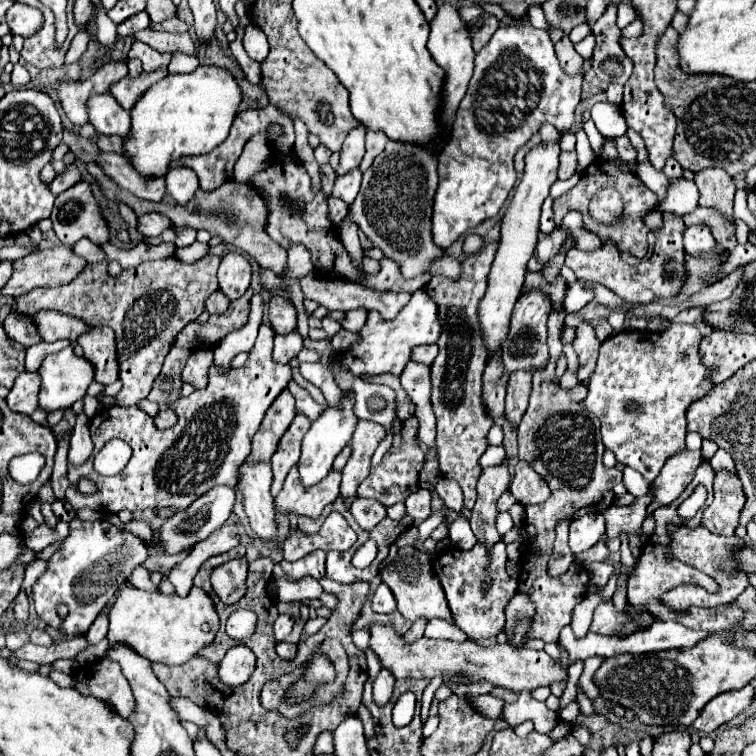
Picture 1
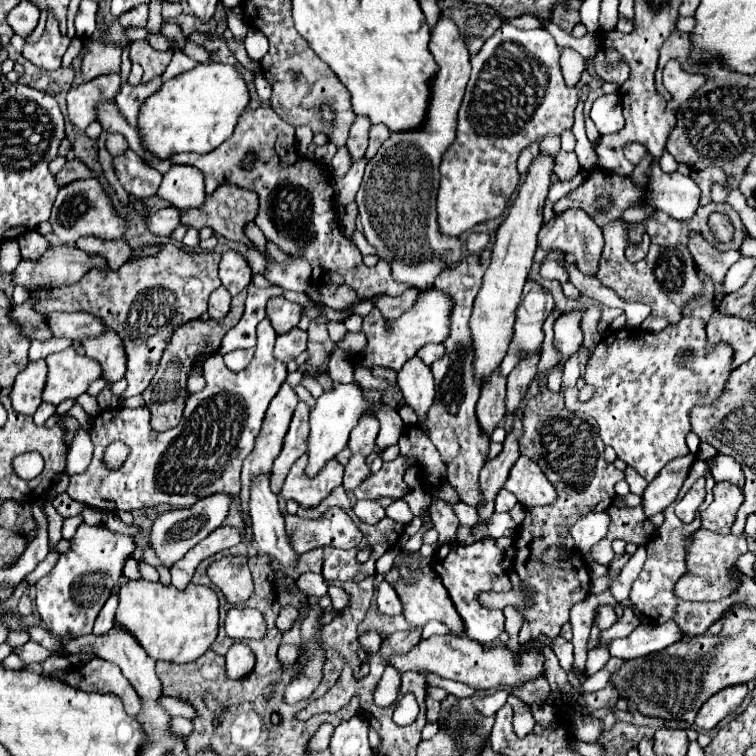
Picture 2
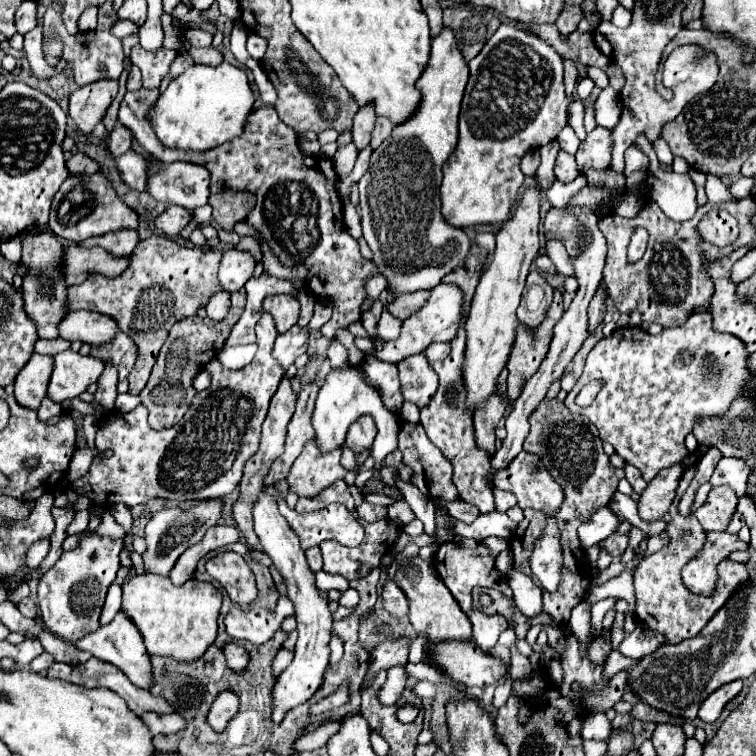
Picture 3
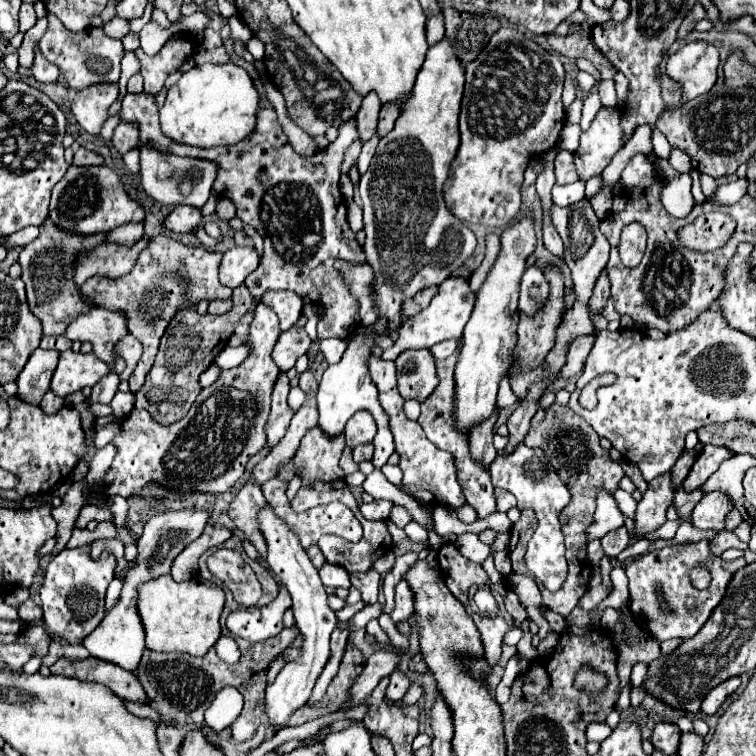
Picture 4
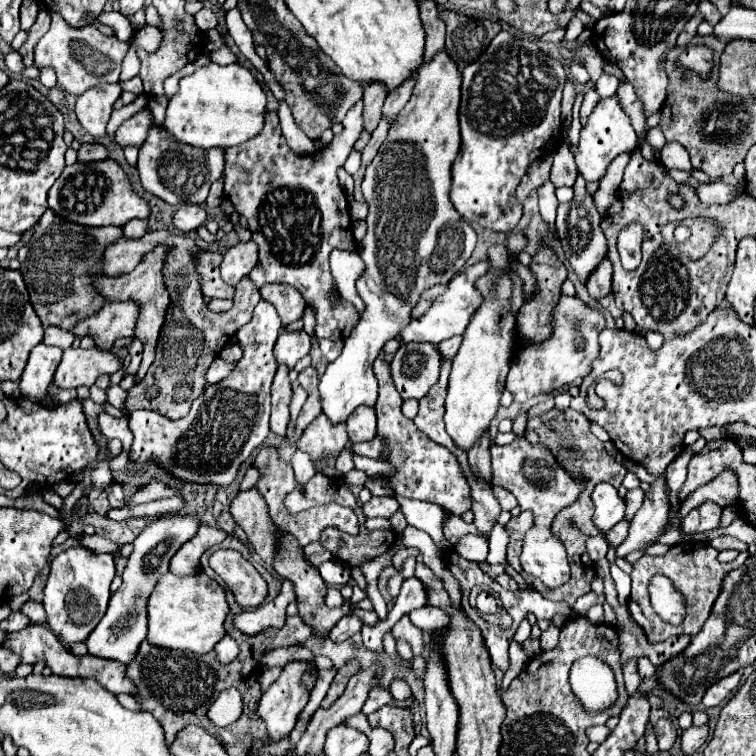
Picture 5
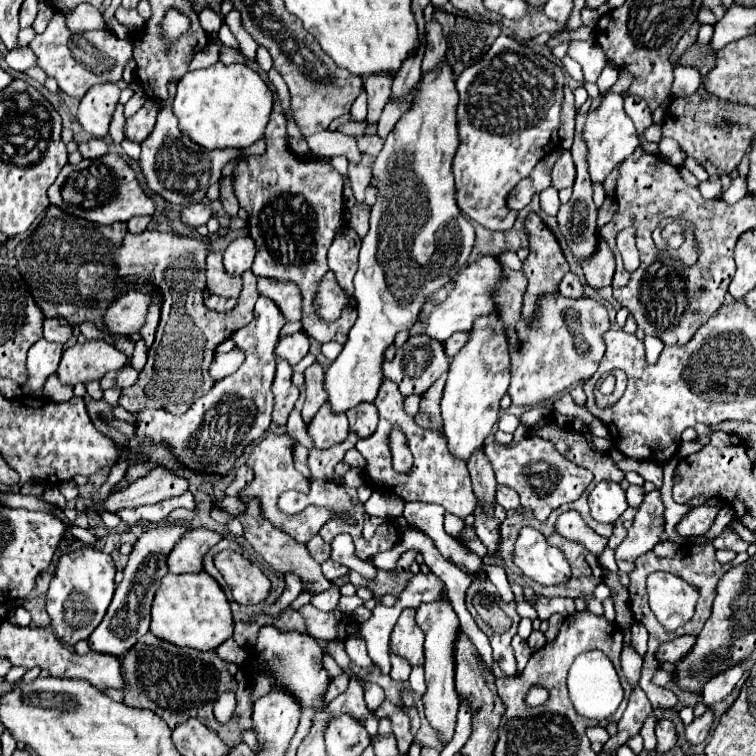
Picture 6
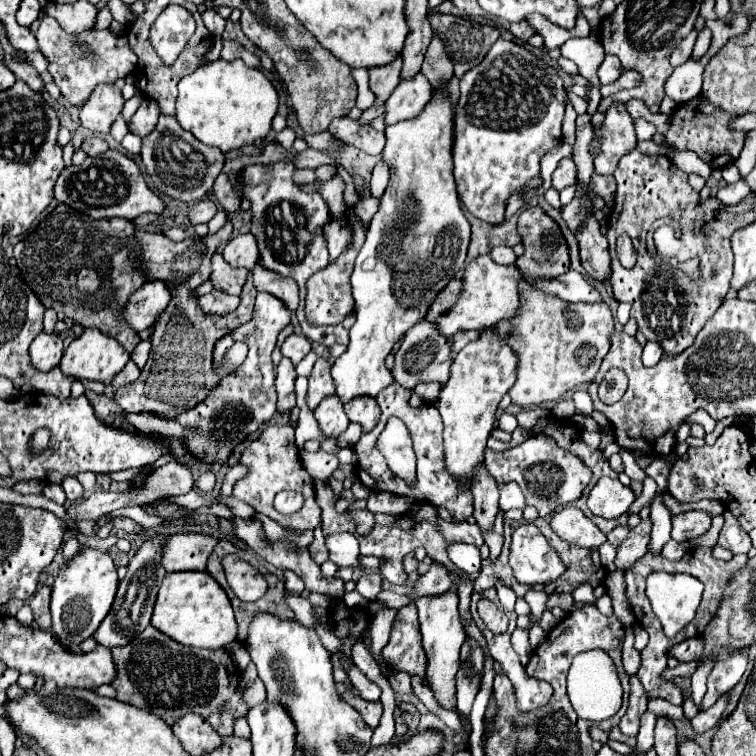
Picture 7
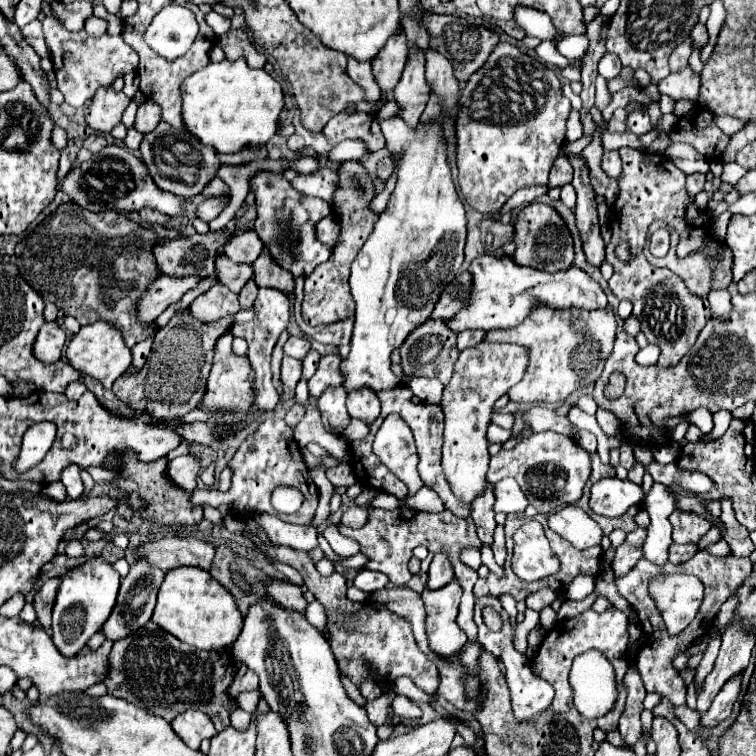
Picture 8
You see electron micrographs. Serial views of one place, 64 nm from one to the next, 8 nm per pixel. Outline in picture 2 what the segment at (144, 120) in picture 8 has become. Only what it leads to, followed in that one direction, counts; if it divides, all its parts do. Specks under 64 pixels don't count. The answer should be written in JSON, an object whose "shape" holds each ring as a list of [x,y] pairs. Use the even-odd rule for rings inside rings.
{"shape":[[[108,134],[108,138],[106,138],[106,150],[108,150],[112,156],[118,156],[120,152],[128,150],[128,142],[126,142],[126,138],[120,136],[120,134]]]}

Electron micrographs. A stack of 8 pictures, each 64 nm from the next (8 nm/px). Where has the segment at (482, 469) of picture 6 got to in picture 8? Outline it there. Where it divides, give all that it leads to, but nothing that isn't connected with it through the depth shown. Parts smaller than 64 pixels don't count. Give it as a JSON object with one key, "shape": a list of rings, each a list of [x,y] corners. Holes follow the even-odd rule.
{"shape":[[[488,482],[488,488],[484,488],[484,496],[476,496],[472,502],[472,520],[478,528],[480,540],[488,546],[492,542],[492,532],[496,528],[494,520],[494,484]]]}

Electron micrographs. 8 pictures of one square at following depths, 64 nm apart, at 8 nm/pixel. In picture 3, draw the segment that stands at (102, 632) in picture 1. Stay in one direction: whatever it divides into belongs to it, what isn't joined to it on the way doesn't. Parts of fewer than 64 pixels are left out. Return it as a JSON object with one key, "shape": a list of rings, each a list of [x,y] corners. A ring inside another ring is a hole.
{"shape":[[[112,584],[110,590],[108,590],[108,596],[106,596],[106,604],[102,608],[102,616],[100,616],[100,626],[108,624],[116,612],[120,610],[120,602],[122,602],[122,590],[118,584]]]}

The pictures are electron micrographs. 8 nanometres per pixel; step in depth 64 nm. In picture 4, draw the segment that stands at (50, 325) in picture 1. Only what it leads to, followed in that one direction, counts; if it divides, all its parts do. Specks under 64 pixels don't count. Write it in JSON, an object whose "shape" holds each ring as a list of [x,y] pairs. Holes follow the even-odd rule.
{"shape":[[[90,308],[72,320],[64,332],[68,340],[90,342],[94,346],[94,354],[100,360],[110,362],[110,352],[114,344],[128,334],[126,316],[122,312],[112,312],[104,308]],[[112,362],[110,366],[112,366],[112,374],[104,376],[102,380],[98,380],[92,388],[90,394],[90,400],[92,400],[92,402],[102,402],[102,404],[110,404],[110,402],[112,402],[112,398],[114,398],[114,394],[116,394],[116,390],[118,390],[120,378],[118,378],[118,372],[116,372],[116,368],[114,368],[114,362]]]}

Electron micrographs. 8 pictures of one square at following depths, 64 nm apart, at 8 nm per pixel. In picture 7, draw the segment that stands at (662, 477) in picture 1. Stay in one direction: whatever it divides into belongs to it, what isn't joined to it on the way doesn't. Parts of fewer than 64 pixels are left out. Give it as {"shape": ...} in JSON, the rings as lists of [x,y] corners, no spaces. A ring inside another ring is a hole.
{"shape":[[[648,504],[640,510],[640,524],[636,528],[630,530],[628,538],[618,546],[618,554],[616,554],[616,566],[628,570],[640,556],[644,556],[648,552],[648,536],[652,530],[652,522],[648,516]]]}

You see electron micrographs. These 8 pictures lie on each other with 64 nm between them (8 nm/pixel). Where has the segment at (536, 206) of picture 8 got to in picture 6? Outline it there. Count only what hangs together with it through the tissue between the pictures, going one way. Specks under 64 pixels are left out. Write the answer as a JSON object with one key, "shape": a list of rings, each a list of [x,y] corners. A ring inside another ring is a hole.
{"shape":[[[538,214],[528,216],[526,230],[530,234],[530,256],[524,260],[524,266],[522,266],[522,272],[528,278],[528,290],[524,294],[522,312],[524,312],[524,320],[532,320],[532,312],[536,312],[536,300],[544,294],[556,294],[556,284],[560,284],[560,280],[568,272],[568,264],[554,234],[546,228],[546,224],[540,220]]]}

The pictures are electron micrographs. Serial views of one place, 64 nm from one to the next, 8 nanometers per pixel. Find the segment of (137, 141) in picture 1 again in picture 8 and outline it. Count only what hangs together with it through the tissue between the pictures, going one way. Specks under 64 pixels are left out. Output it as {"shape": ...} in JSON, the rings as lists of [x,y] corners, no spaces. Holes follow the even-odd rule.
{"shape":[[[244,58],[234,62],[210,62],[206,68],[194,72],[192,76],[184,78],[182,84],[182,120],[188,132],[198,136],[202,144],[214,146],[218,152],[238,152],[244,146],[264,146],[278,130],[276,120],[284,106],[284,94],[280,84],[262,68],[250,68]]]}

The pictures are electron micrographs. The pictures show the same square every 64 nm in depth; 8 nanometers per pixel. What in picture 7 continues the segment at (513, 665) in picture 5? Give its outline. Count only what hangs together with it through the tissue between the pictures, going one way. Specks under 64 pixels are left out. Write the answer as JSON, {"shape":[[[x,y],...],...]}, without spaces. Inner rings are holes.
{"shape":[[[516,628],[514,634],[512,634],[512,646],[514,646],[516,654],[520,656],[520,662],[526,666],[528,660],[530,660],[530,654],[532,654],[532,648],[530,648],[530,642],[528,642],[528,632]]]}

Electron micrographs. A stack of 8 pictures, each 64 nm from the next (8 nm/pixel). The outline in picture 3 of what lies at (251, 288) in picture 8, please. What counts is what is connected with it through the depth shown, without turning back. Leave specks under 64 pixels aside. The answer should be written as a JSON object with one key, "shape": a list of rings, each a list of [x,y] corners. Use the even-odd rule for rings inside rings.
{"shape":[[[72,244],[64,250],[64,260],[62,260],[64,280],[68,286],[84,282],[92,272],[104,274],[108,278],[120,276],[120,272],[124,272],[126,266],[128,266],[126,258],[114,258],[108,252],[104,252],[104,248],[100,246],[82,248],[78,244]],[[242,288],[231,294],[231,307],[222,322],[214,322],[210,318],[186,318],[172,326],[168,340],[164,342],[160,356],[154,364],[152,376],[146,384],[146,388],[140,392],[142,404],[150,410],[148,424],[156,430],[164,430],[168,426],[174,426],[190,408],[192,396],[196,390],[192,388],[194,376],[224,348],[224,340],[228,338],[232,326],[238,322],[242,310],[246,304],[246,290]]]}

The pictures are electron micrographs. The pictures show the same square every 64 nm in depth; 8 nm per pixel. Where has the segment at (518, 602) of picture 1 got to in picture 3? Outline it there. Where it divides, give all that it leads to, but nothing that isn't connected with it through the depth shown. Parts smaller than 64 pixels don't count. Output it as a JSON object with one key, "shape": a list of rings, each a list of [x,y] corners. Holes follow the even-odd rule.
{"shape":[[[516,644],[510,647],[511,651],[511,663],[510,663],[510,673],[514,680],[523,680],[527,677],[533,670],[531,668],[530,661],[528,657],[519,653]]]}

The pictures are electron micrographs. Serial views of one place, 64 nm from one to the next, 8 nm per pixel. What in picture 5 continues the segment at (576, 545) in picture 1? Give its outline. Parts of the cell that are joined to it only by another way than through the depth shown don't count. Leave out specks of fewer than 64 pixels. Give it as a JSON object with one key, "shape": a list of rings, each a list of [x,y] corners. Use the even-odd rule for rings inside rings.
{"shape":[[[598,484],[592,492],[592,502],[596,506],[592,520],[600,532],[608,532],[624,518],[626,504],[618,496],[618,490],[614,486]]]}

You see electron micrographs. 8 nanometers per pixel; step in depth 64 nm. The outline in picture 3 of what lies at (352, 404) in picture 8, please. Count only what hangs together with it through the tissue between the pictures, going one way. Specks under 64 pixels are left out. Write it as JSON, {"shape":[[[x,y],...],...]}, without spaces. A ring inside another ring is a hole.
{"shape":[[[360,416],[348,430],[346,446],[358,456],[364,448],[372,448],[376,436],[376,424],[370,416]]]}

